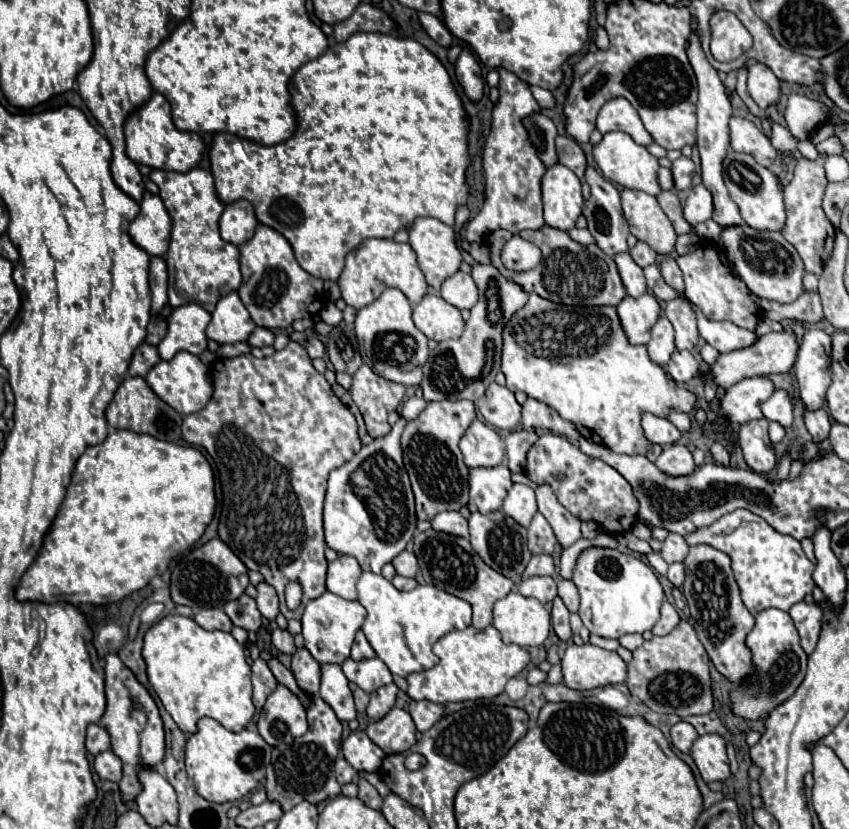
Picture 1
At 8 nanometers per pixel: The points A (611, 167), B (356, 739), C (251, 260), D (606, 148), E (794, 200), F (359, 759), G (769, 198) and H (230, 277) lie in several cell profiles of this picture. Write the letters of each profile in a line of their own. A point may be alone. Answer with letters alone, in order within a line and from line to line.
A D
B F
C
E
G
H

